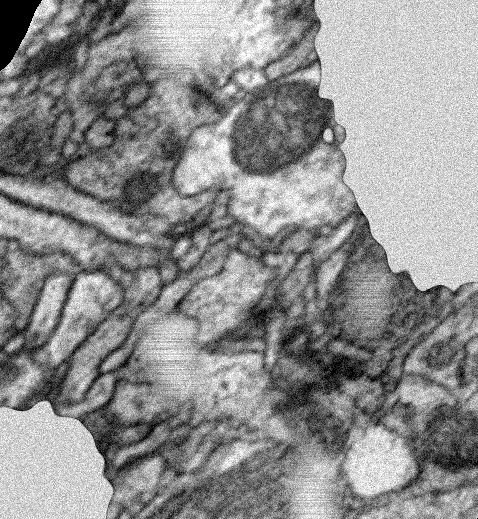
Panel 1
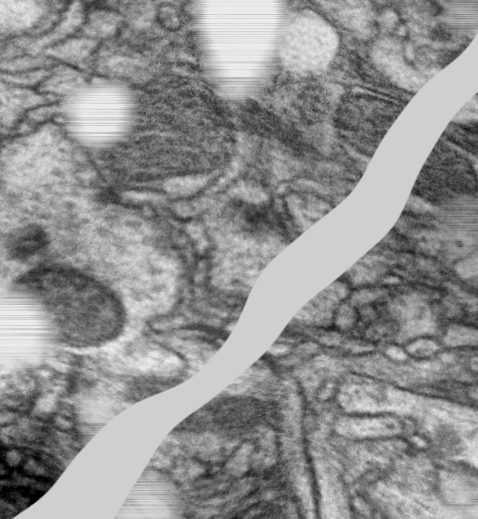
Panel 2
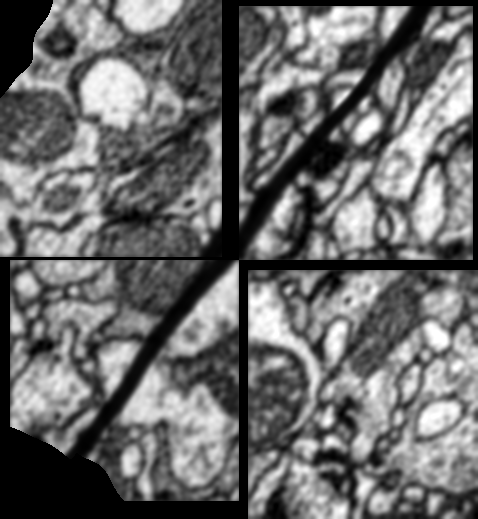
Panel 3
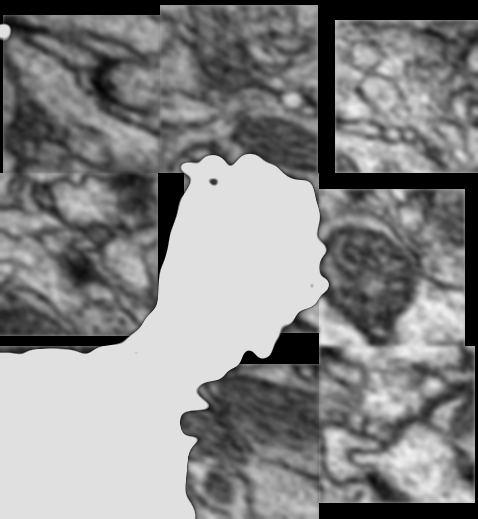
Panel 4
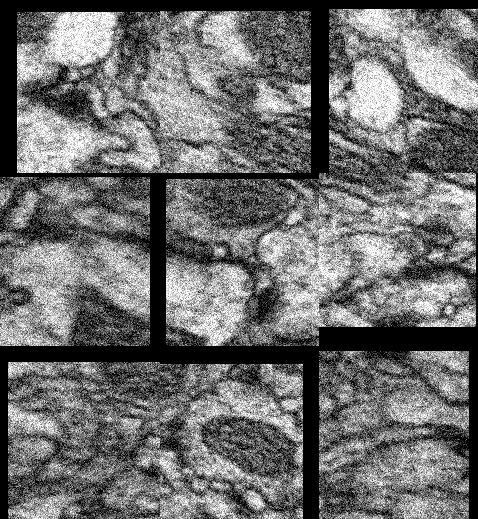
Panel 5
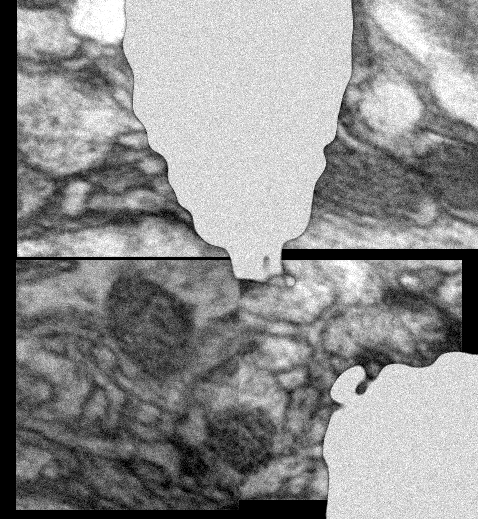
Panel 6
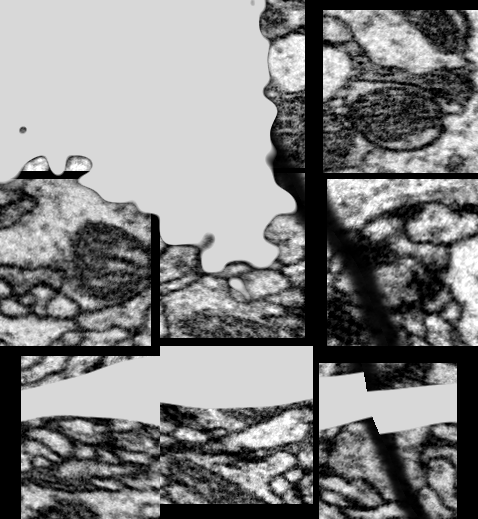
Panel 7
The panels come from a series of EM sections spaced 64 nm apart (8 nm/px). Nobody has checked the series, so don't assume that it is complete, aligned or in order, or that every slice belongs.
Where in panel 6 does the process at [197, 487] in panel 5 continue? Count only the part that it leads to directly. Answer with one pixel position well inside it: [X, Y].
[190, 484]

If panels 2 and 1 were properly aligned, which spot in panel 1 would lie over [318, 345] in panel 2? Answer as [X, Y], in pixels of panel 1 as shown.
[167, 284]

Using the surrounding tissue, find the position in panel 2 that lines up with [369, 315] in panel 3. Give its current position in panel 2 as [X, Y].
[226, 398]

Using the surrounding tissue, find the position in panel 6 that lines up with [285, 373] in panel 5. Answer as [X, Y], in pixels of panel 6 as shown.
[296, 342]

